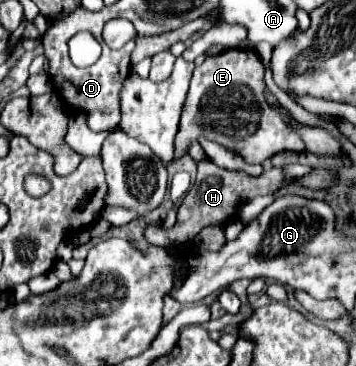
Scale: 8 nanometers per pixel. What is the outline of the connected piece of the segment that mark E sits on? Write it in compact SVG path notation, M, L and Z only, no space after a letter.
M229 48L217 56L209 56L209 58L205 58L205 62L201 66L195 66L189 94L185 98L185 104L183 104L179 132L175 136L173 162L187 156L193 138L199 138L199 136L207 136L211 140L217 140L223 148L241 156L247 164L261 164L263 160L271 158L279 150L303 150L305 148L303 140L287 128L283 116L265 102L265 98L263 98L263 86L265 86L263 84L263 70L265 68L259 62L257 54L253 54L253 50L237 50L237 48Z

